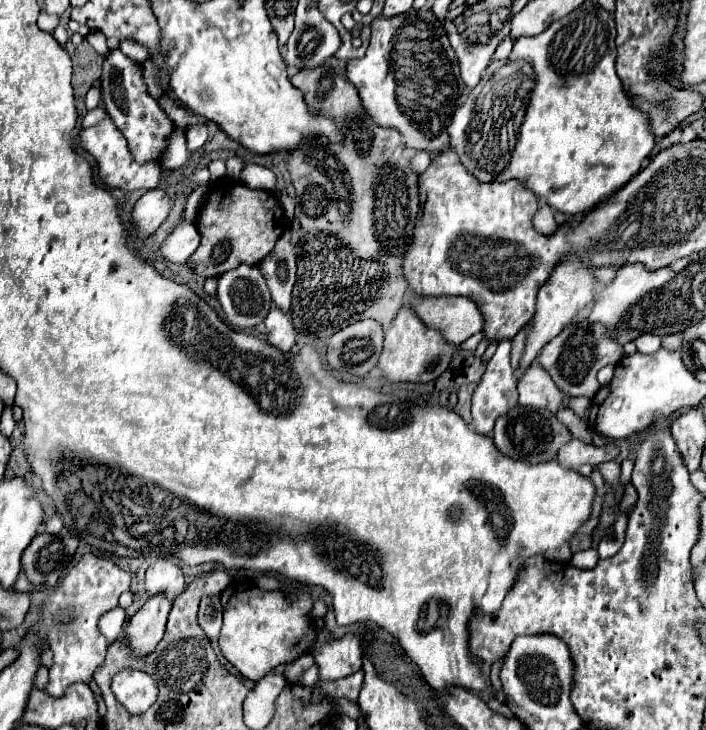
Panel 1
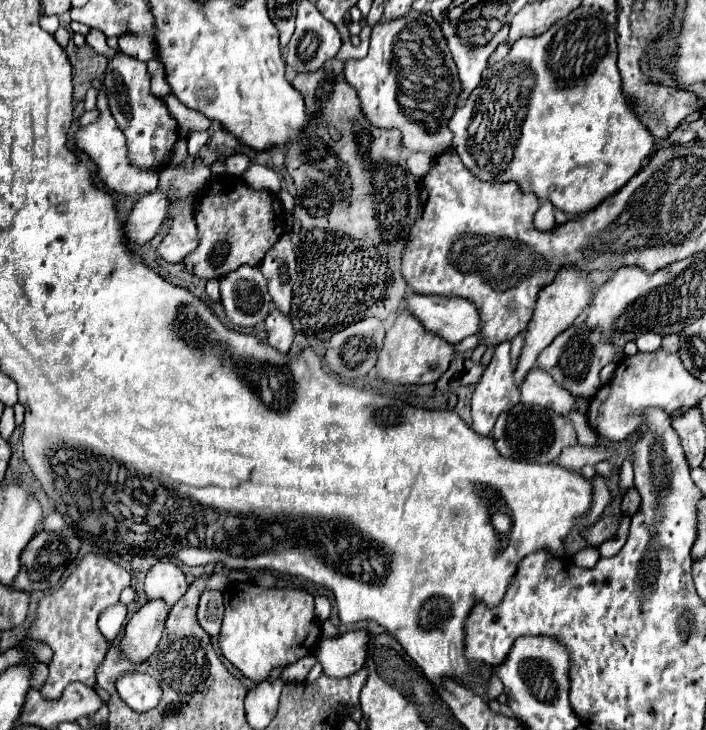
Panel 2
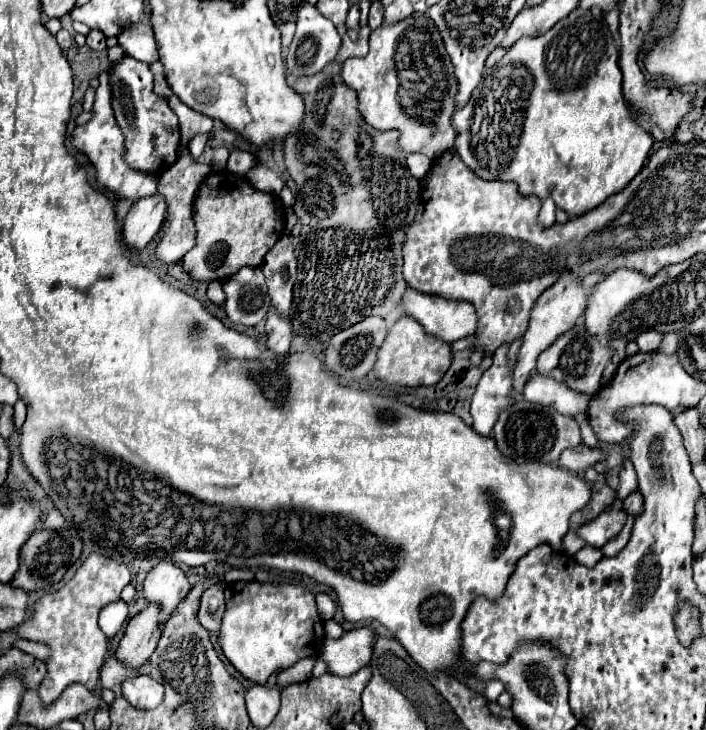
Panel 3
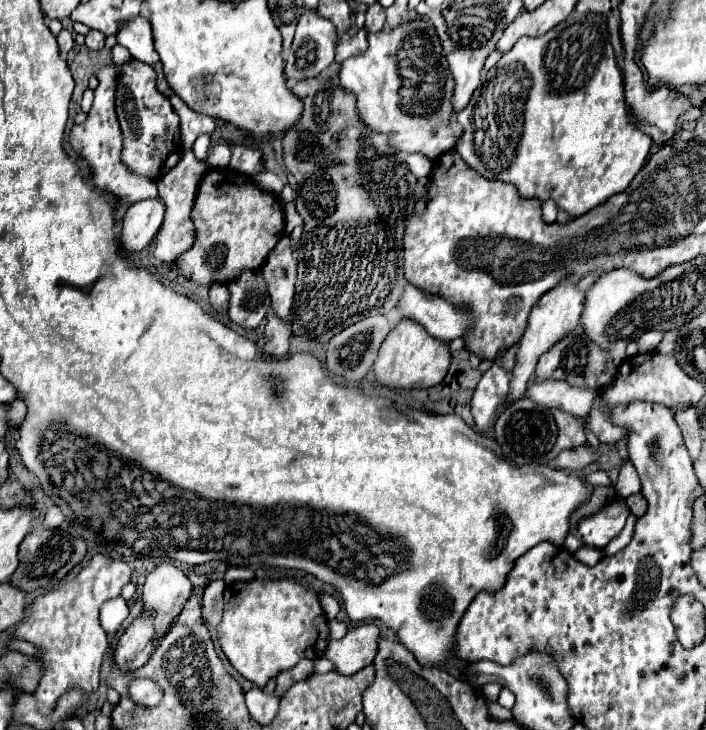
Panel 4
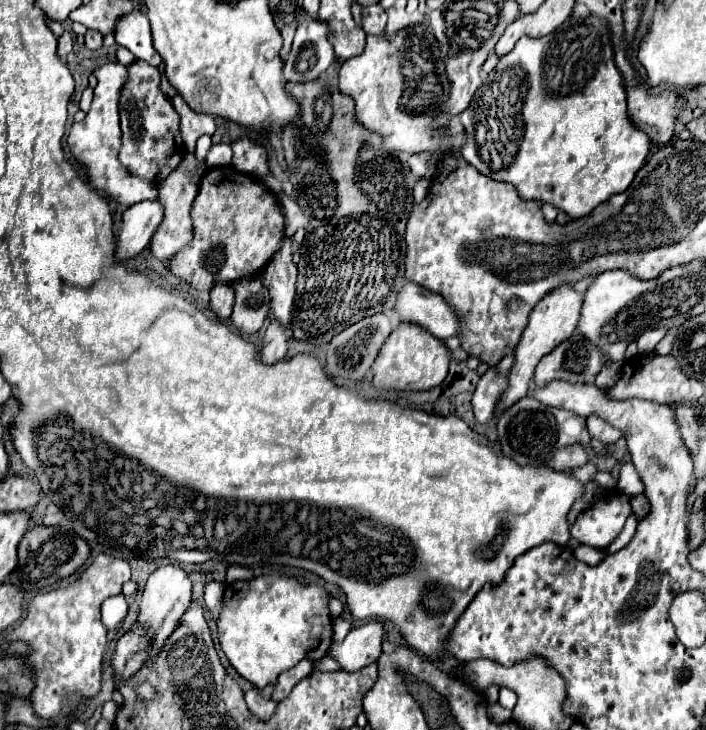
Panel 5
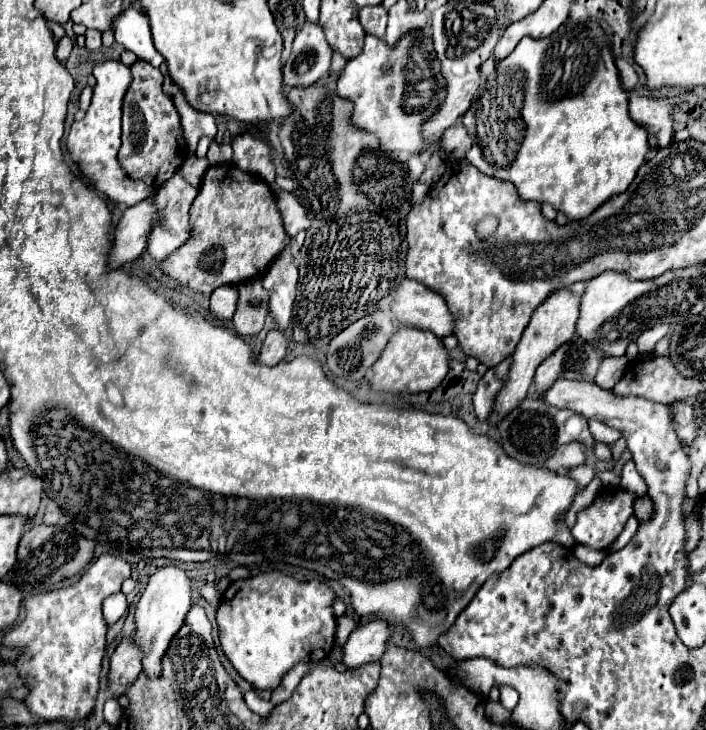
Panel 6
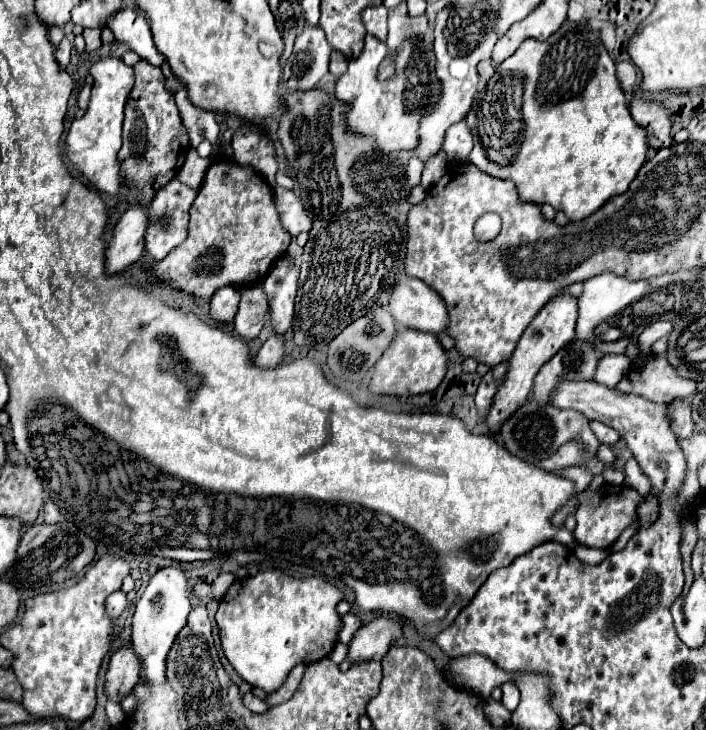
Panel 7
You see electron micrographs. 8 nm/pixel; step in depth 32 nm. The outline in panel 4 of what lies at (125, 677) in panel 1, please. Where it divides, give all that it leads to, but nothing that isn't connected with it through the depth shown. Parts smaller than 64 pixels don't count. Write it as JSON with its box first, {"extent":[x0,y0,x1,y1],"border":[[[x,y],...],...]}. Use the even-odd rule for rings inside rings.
{"extent":[128,678,162,706],"border":[[[147,678],[136,679],[128,686],[130,698],[142,706],[156,706],[162,700],[162,688],[156,686],[154,680]]]}

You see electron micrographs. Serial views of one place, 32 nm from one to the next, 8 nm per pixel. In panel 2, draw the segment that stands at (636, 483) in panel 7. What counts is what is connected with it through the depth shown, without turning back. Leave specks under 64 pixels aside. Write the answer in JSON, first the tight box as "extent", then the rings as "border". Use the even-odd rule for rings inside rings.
{"extent":[620,460,632,490],"border":[[[624,460],[622,468],[620,468],[620,488],[628,490],[632,486],[632,462]]]}

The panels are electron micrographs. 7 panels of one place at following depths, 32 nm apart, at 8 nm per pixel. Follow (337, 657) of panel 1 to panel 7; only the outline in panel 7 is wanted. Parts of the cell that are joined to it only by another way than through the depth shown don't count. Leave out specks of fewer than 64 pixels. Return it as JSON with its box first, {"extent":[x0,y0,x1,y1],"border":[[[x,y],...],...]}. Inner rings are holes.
{"extent":[346,616,400,664],"border":[[[378,616],[354,634],[348,644],[346,660],[350,660],[350,664],[380,660],[396,636],[400,636],[400,624],[392,618]]]}

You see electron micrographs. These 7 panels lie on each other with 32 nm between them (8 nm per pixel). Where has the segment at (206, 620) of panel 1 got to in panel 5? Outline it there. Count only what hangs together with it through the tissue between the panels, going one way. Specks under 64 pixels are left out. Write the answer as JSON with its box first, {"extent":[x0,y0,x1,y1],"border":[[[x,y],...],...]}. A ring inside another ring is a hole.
{"extent":[204,582,224,622],"border":[[[210,582],[204,588],[204,602],[206,602],[206,612],[214,618],[214,622],[220,616],[220,608],[222,608],[222,592],[224,592],[224,584],[222,582]]]}

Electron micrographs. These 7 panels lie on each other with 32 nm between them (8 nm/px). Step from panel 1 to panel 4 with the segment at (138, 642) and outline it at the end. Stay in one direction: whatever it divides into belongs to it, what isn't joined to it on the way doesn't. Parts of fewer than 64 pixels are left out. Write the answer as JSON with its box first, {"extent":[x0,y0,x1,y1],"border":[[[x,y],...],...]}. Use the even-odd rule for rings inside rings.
{"extent":[114,614,156,670],"border":[[[152,614],[138,616],[120,638],[114,658],[122,670],[136,670],[144,666],[150,654],[156,650],[156,630],[152,624]]]}

